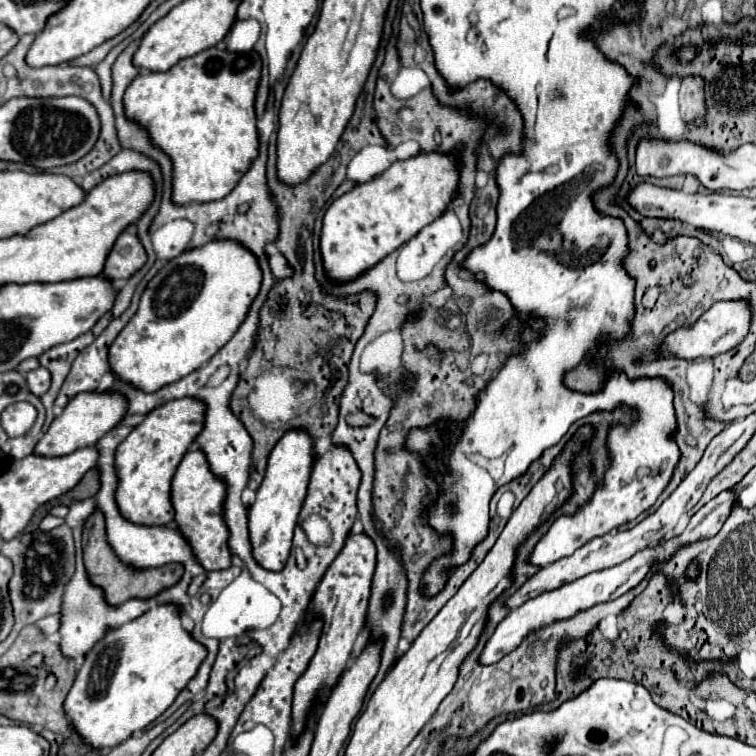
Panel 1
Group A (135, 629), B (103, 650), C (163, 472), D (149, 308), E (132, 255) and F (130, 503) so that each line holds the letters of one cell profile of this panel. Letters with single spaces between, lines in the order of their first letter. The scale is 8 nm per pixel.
A B
C F
D
E

